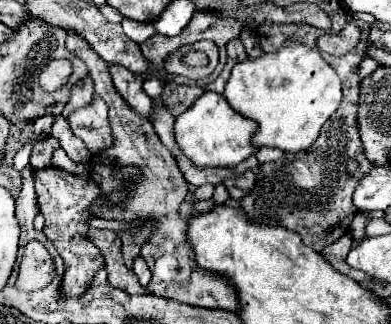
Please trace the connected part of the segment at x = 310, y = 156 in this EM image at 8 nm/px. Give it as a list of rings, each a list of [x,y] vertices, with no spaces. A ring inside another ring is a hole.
[[[363,24],[363,36],[355,50],[341,58],[327,56],[327,62],[335,68],[343,82],[343,102],[339,110],[323,126],[315,146],[299,154],[285,154],[277,162],[267,162],[257,168],[257,180],[253,190],[241,200],[229,200],[245,210],[249,222],[263,226],[283,226],[297,232],[303,238],[303,244],[311,246],[315,252],[323,252],[331,242],[339,240],[351,226],[351,220],[357,214],[353,204],[353,190],[361,176],[365,176],[373,164],[365,158],[361,150],[361,140],[357,132],[357,102],[359,102],[359,84],[357,68],[365,58],[369,38],[369,24]],[[345,162],[359,162],[355,176],[345,176]]]

